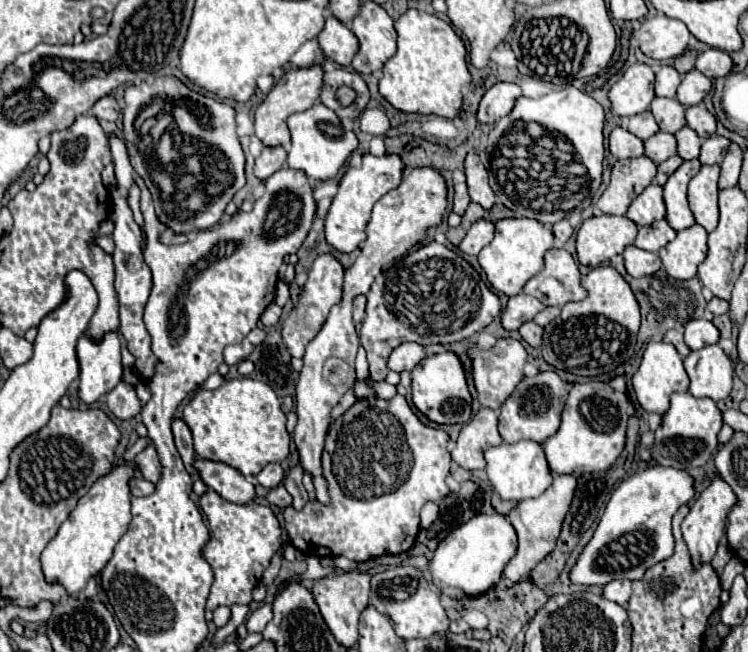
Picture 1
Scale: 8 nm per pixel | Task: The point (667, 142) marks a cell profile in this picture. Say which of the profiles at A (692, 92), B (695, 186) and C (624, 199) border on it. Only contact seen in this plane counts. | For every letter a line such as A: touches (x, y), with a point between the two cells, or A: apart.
A: apart
B: apart
C: touches (650, 159)

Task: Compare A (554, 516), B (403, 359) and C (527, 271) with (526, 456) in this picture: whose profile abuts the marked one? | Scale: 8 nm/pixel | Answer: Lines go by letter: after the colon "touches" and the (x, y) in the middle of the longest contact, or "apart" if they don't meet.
A: touches (540, 493)
B: apart
C: apart

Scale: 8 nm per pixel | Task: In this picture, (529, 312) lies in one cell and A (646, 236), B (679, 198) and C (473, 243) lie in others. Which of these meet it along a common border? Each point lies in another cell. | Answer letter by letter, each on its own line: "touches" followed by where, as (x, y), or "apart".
A: apart
B: apart
C: apart

